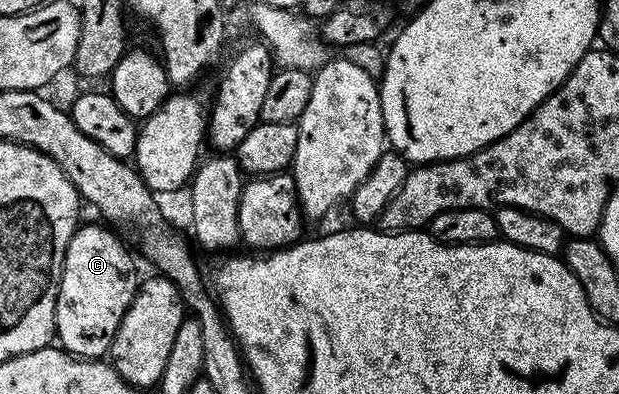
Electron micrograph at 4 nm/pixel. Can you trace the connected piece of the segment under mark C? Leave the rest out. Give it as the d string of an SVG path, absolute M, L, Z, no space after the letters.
M93 223L78 226L67 245L57 290L56 342L76 358L101 359L135 297L138 282L133 255L115 232Z

